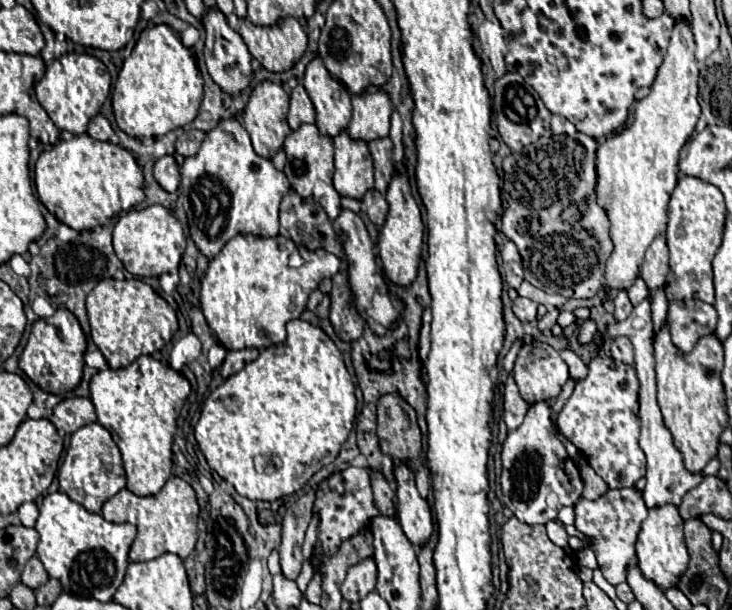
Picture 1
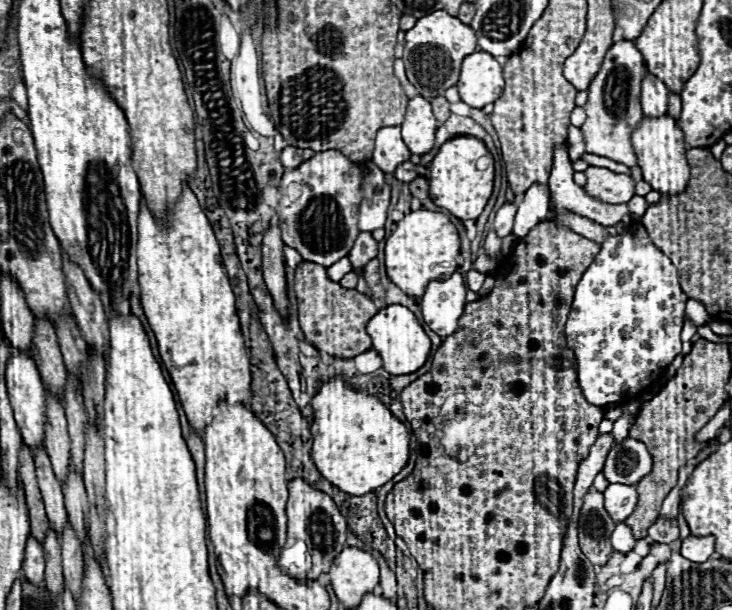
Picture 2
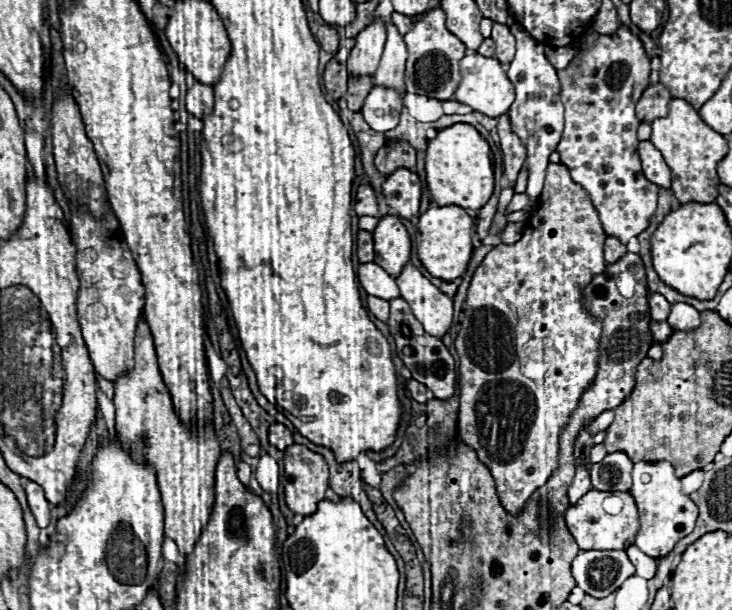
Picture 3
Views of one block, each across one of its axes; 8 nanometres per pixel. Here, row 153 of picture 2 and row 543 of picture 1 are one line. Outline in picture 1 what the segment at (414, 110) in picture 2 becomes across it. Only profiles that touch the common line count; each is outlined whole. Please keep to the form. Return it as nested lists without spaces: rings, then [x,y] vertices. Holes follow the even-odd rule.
[[[396,466],[396,498],[398,498],[398,520],[406,534],[406,538],[412,542],[412,546],[424,546],[432,532],[434,522],[430,514],[428,502],[418,494],[414,484],[414,474],[406,466]]]

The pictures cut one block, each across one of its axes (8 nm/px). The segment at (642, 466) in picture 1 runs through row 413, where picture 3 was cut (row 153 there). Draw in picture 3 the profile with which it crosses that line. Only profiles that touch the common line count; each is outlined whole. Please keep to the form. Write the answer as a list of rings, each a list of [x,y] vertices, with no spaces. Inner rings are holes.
[[[620,26],[616,34],[608,36],[602,34],[594,48],[588,48],[576,58],[576,66],[566,66],[564,70],[558,70],[558,78],[562,84],[562,102],[566,108],[564,114],[564,132],[562,140],[558,144],[558,152],[562,156],[562,164],[568,166],[570,176],[574,182],[582,184],[598,214],[600,222],[608,236],[616,236],[620,242],[628,242],[632,236],[638,236],[650,226],[650,218],[656,212],[656,198],[658,198],[658,186],[650,184],[642,176],[640,168],[640,156],[638,156],[638,136],[636,130],[640,126],[640,120],[634,114],[634,106],[638,98],[642,96],[644,88],[648,86],[650,76],[650,58],[646,56],[642,42],[638,36],[634,36],[626,26]]]

